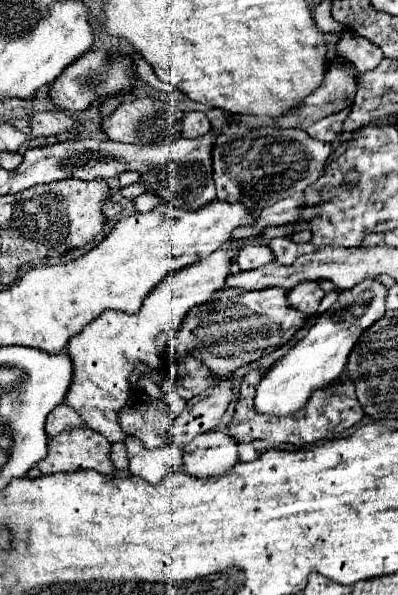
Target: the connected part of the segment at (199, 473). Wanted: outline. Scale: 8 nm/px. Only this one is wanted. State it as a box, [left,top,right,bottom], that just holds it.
[182,431,238,477]

